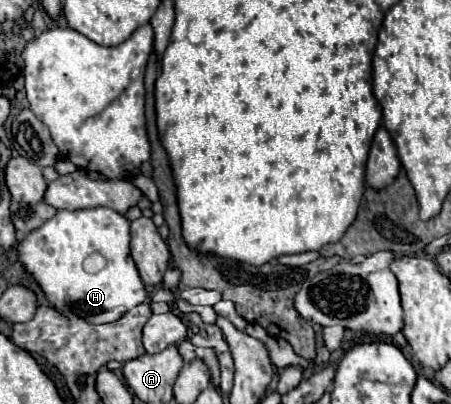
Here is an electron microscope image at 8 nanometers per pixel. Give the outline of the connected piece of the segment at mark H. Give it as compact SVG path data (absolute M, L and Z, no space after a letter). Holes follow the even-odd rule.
M95 207L95 209L79 209L79 211L57 211L55 217L45 221L39 229L31 231L19 243L19 261L23 267L33 273L41 289L45 291L47 299L55 305L57 311L63 315L77 315L89 323L111 323L117 321L127 309L147 301L147 291L141 281L137 267L129 256L129 221L121 213L109 207ZM99 253L105 257L105 267L99 271L87 269L87 257Z

